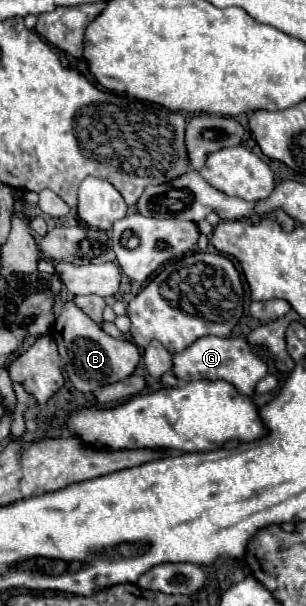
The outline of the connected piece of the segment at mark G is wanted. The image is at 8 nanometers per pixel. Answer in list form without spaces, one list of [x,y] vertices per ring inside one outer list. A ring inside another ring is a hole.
[[[200,337],[184,351],[172,353],[172,373],[182,383],[196,379],[224,379],[232,383],[240,393],[254,395],[254,387],[268,373],[268,367],[262,357],[250,349],[244,337]]]

